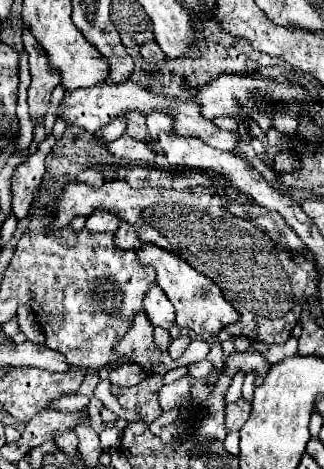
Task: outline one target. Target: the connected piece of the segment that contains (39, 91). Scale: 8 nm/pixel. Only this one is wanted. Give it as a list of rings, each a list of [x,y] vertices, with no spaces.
[[[24,25],[22,41],[24,41],[24,49],[30,55],[32,85],[28,89],[28,105],[30,105],[30,115],[34,119],[34,125],[36,125],[38,121],[42,121],[44,113],[48,111],[52,89],[62,81],[62,75],[56,67],[50,65],[48,55],[44,53],[44,47],[36,41],[36,37],[32,37],[32,31],[28,29],[28,25]]]

